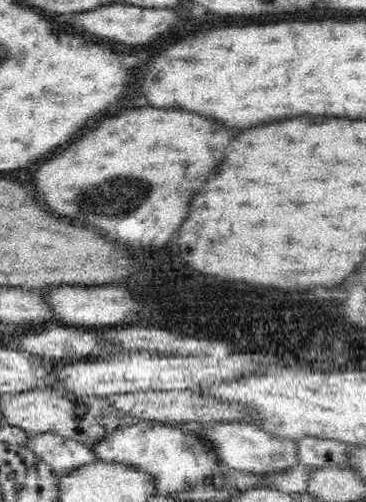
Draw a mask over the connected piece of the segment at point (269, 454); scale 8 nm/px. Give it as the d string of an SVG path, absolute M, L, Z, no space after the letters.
M216 422L215 425L204 423L204 429L199 431L199 436L206 438L215 453L218 454L219 463L231 469L239 471L251 471L252 474L275 473L281 469L287 469L295 465L298 459L298 451L295 451L295 443L292 439L283 439L259 429L253 423L245 422Z

